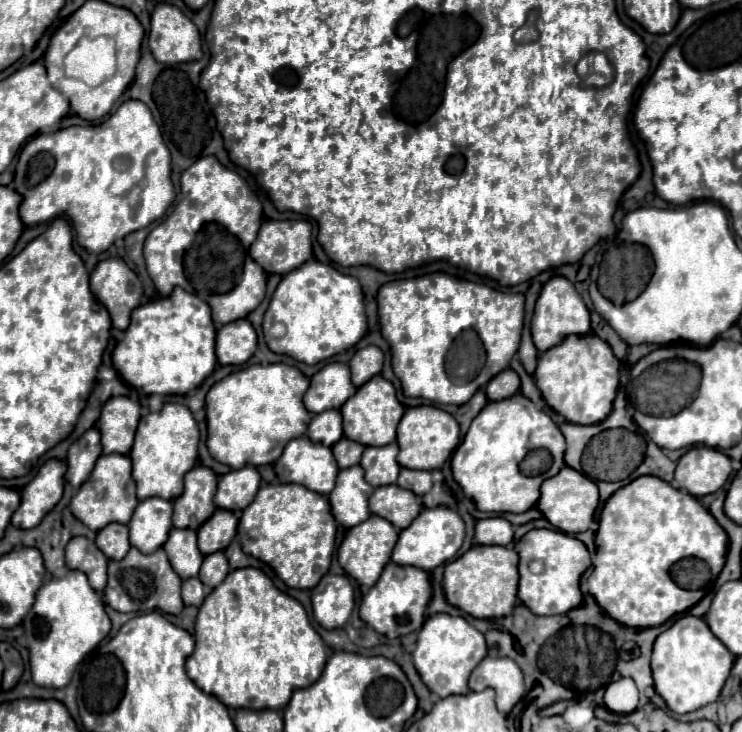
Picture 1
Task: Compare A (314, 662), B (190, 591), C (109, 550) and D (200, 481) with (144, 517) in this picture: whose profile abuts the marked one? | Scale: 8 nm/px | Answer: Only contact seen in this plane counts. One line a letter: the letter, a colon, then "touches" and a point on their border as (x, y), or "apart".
A: apart
B: apart
C: touches (128, 536)
D: touches (172, 514)

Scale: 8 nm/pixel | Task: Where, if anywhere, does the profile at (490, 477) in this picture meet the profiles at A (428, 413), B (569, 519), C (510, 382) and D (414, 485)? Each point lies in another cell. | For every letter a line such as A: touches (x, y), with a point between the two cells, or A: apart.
A: touches (455, 448)
B: touches (543, 482)
C: touches (505, 398)
D: apart

